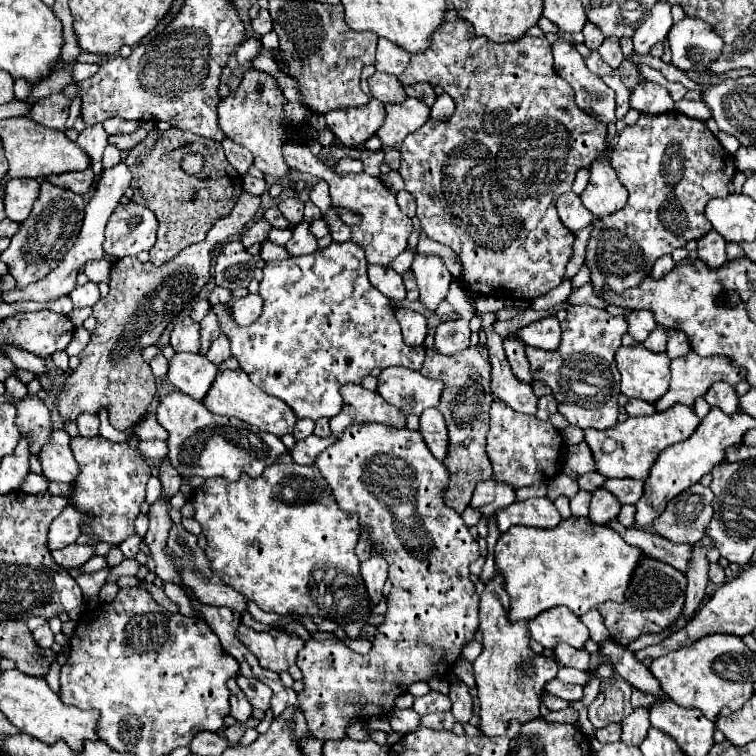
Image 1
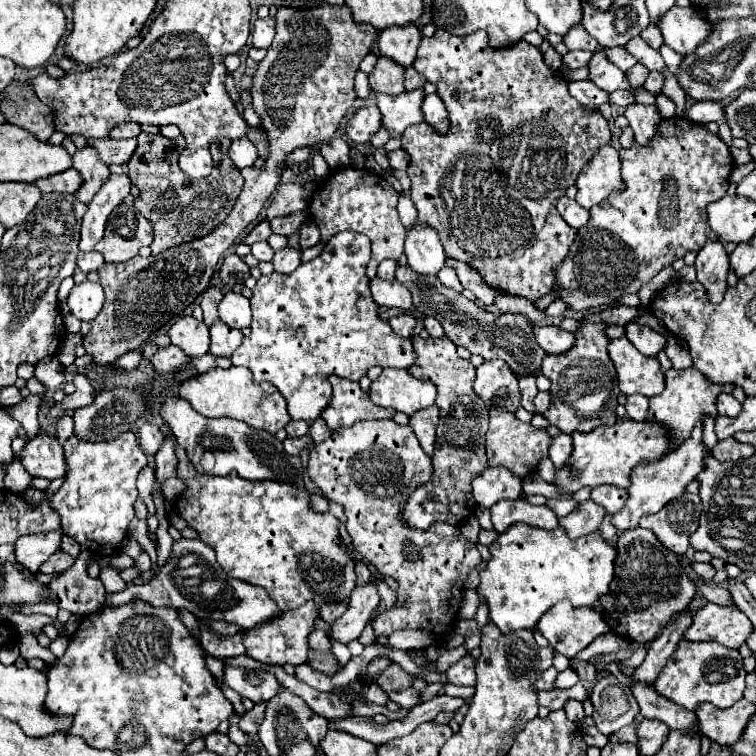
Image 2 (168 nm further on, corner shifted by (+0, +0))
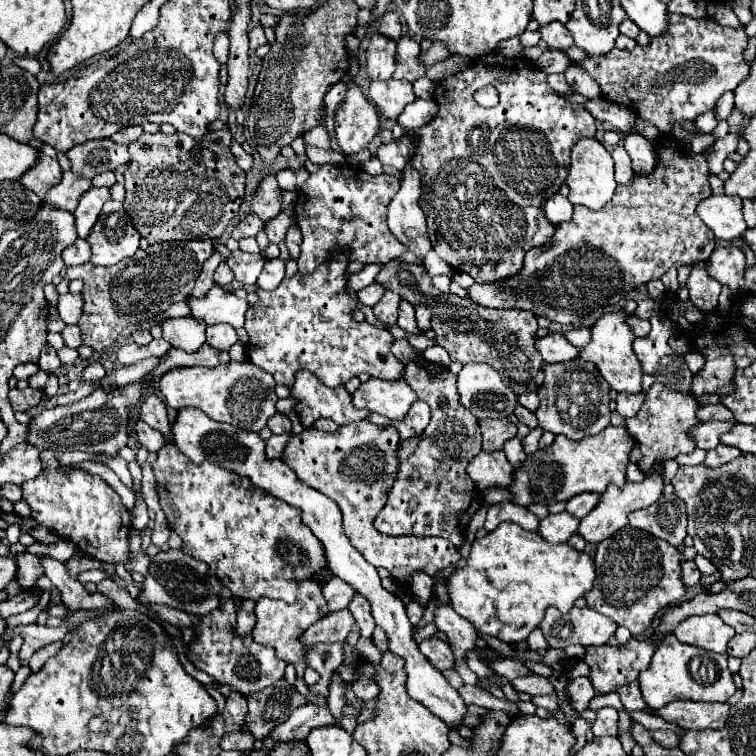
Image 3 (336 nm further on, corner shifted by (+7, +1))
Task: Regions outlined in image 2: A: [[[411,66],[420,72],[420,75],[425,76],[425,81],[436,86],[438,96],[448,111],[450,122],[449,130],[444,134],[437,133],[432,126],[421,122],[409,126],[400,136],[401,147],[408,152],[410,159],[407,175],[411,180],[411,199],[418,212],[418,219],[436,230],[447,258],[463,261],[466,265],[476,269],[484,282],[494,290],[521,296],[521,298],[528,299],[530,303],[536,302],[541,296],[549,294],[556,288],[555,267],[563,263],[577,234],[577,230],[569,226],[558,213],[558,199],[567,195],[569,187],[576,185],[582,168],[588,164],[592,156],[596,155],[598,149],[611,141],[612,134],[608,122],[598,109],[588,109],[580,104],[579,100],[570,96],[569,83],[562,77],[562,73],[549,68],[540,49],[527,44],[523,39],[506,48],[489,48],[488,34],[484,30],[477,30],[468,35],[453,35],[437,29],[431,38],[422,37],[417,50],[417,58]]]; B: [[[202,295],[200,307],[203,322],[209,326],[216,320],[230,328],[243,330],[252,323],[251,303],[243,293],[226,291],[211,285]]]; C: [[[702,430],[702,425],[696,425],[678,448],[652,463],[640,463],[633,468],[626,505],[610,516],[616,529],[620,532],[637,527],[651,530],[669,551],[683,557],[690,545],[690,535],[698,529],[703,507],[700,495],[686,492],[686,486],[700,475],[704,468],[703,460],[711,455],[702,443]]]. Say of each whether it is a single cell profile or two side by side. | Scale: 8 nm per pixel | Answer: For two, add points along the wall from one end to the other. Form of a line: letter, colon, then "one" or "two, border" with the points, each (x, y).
A: one
B: two, border (224, 290), (216, 307), (218, 319)
C: two, border (685, 491), (657, 512), (644, 514), (638, 520), (639, 526)

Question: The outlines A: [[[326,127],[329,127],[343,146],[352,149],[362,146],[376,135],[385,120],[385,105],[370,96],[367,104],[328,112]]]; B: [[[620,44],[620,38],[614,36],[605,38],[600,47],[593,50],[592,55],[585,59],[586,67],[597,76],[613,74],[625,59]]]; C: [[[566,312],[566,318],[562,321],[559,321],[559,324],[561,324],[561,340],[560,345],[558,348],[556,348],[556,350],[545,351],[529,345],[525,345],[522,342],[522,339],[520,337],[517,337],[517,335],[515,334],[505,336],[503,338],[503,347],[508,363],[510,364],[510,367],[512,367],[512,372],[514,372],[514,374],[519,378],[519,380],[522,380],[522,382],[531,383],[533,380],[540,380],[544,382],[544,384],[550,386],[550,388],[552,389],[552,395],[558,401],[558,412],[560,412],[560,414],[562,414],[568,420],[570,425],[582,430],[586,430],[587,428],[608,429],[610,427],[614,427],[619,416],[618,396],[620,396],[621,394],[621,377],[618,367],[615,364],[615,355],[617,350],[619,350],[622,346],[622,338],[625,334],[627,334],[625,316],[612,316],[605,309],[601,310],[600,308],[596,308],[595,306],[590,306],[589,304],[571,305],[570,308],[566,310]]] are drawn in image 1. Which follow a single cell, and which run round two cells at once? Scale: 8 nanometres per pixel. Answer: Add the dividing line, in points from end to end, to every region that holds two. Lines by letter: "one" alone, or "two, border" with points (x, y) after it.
A: one
B: two, border (597, 50), (601, 59), (615, 70)
C: two, border (525, 345), (524, 353), (533, 379)

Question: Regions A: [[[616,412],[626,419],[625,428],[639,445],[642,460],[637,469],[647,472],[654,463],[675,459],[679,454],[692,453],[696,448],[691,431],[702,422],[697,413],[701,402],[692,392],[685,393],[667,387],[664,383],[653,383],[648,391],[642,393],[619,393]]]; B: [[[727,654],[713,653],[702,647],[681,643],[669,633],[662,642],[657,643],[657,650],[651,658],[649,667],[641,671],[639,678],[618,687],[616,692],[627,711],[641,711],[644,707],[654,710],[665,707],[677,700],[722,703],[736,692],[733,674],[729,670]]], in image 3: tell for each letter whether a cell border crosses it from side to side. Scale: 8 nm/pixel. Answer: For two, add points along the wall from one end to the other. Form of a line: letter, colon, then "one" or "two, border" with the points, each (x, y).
A: two, border (644, 392), (638, 411), (626, 420)
B: two, border (638, 679), (640, 693), (647, 706)

